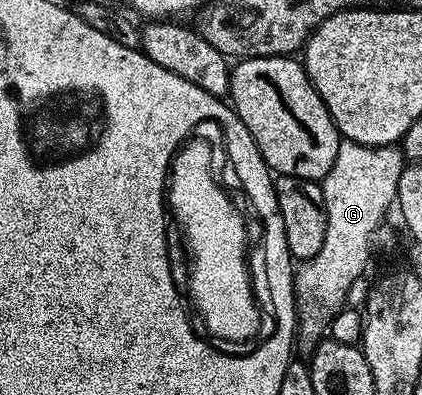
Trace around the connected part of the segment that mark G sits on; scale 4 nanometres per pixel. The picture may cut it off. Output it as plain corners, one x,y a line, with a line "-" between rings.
343,139
337,149
337,157
333,161
333,169
321,180
323,196
325,197
325,213
327,228
325,242
321,245
321,253
317,257
302,260
295,273
295,314
297,316
297,335
310,345
320,342
328,334
331,322
341,308
346,304
346,294
349,285
357,278
365,275
367,258
373,252
373,240
376,231
384,226
387,210
392,210
399,194
399,182
405,166
402,146
370,147

